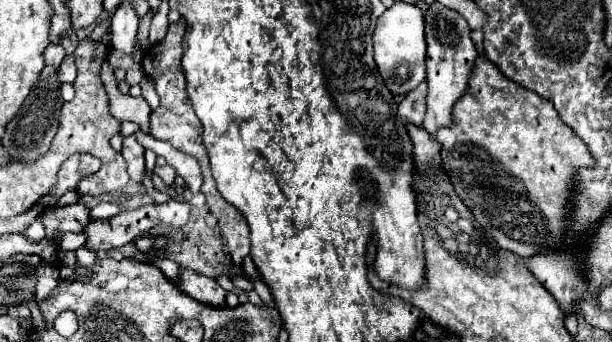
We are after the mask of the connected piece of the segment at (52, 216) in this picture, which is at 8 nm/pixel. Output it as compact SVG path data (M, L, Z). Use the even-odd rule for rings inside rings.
M73 203L73 205L67 205L67 207L57 205L57 207L49 209L43 215L43 225L45 225L47 239L51 239L55 231L61 231L61 233L67 233L67 231L81 233L83 227L89 221L91 221L89 209L85 205L81 205L81 203Z

